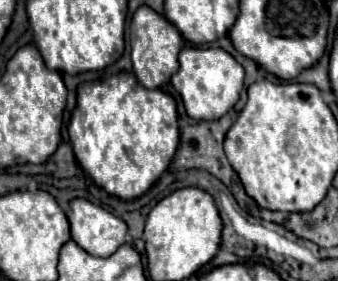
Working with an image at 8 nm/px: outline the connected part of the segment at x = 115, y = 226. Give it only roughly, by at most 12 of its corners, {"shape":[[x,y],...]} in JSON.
{"shape":[[84,198],[66,216],[72,240],[92,256],[126,242],[126,222]]}

